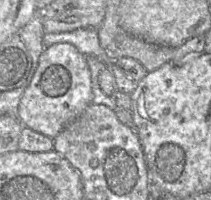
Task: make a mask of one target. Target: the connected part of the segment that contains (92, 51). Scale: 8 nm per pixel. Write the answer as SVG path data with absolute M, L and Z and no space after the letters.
M96 28L77 29L63 33L48 33L43 37L44 48L58 43L72 44L85 56L94 56L106 66L113 63L116 64L116 60L109 58L101 47L98 38L98 29Z

